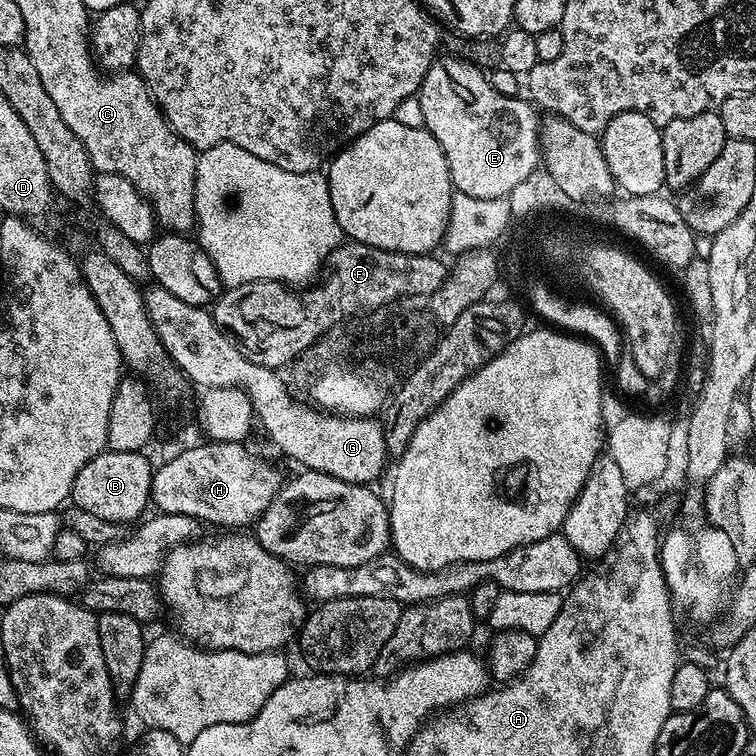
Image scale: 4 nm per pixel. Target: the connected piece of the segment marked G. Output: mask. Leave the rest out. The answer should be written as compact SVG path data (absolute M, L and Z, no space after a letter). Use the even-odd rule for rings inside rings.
M159 286L143 289L146 314L162 342L168 357L185 377L188 376L197 384L197 389L205 388L240 388L248 395L254 409L255 419L264 427L264 432L289 456L297 460L301 469L309 472L330 474L334 478L342 478L342 482L371 485L384 472L384 463L390 460L386 450L384 426L379 419L367 416L338 416L323 411L311 403L299 404L292 400L292 394L284 385L281 373L275 368L256 365L235 344L232 337L216 325L213 313L207 307L190 302L182 302L182 298L174 298L170 290Z

